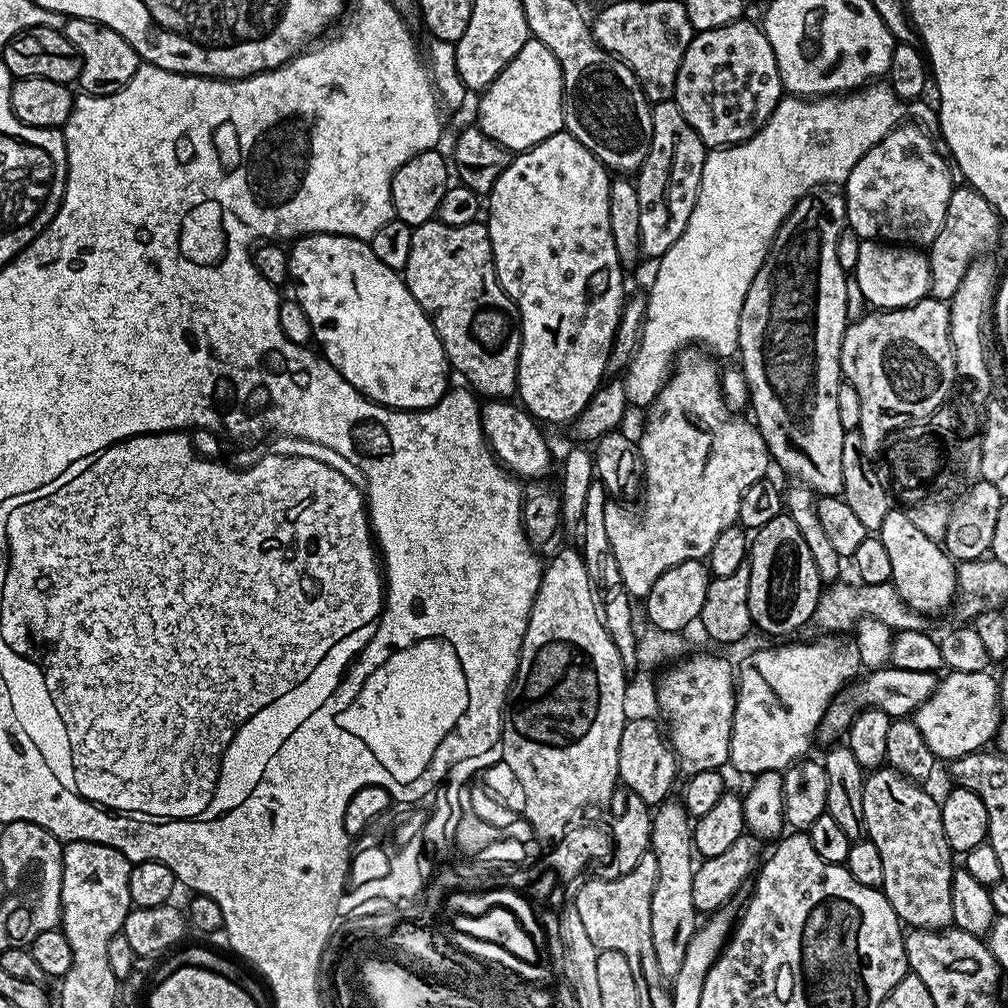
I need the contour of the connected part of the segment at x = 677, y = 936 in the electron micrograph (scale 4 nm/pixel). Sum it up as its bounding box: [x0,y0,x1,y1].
[650,798,698,978]

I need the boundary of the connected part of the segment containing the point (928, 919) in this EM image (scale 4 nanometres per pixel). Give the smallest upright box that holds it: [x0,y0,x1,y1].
[862,766,954,930]

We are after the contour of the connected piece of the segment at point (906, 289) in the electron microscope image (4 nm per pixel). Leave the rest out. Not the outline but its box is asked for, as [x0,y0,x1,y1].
[854,239,932,310]

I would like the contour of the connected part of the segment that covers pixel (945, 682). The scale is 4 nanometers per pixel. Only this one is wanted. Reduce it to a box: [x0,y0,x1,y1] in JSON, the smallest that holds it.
[912,670,1000,762]

